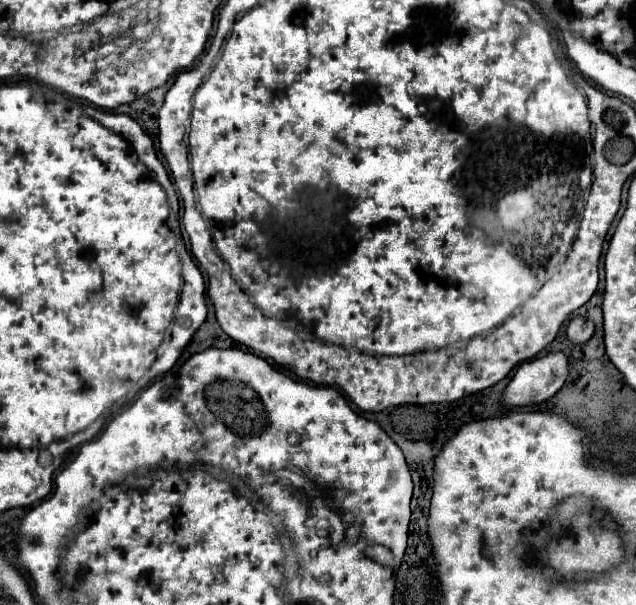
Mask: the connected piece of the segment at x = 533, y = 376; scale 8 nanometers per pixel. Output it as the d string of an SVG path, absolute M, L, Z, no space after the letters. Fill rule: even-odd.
M552 352L542 358L534 358L528 362L522 362L510 380L510 384L504 390L504 402L510 406L530 406L530 404L540 404L548 398L552 398L562 384L568 378L568 360L562 352Z

